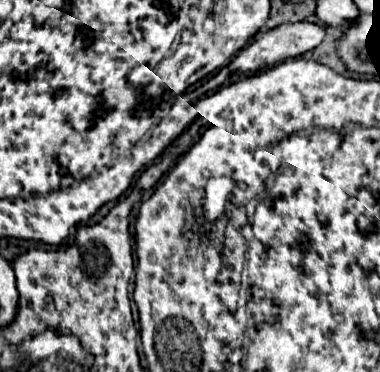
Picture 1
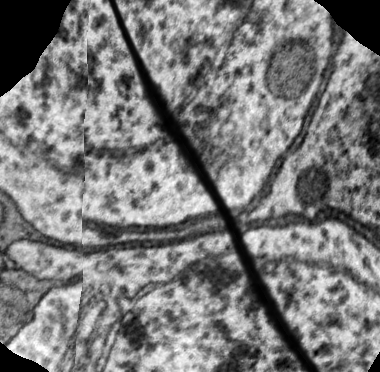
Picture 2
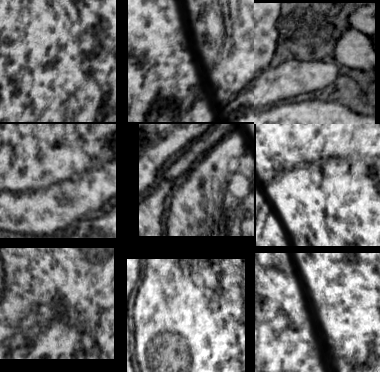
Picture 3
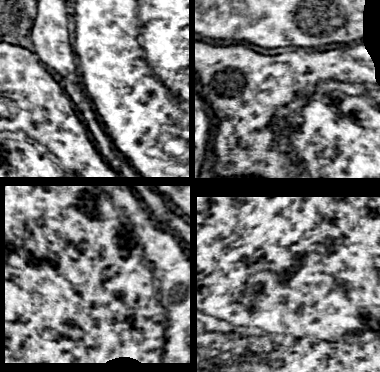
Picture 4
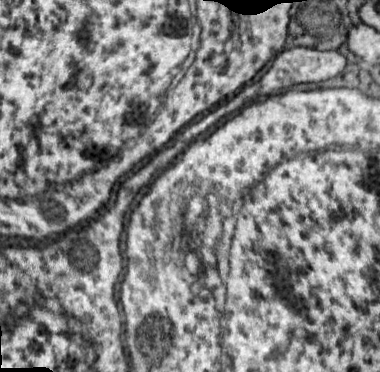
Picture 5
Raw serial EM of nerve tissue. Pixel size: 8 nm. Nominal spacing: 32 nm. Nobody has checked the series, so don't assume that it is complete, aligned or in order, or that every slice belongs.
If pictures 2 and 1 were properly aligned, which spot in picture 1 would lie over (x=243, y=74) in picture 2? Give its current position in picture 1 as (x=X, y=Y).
(x=213, y=315)

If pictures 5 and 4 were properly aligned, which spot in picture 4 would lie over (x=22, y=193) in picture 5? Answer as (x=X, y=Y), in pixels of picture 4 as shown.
(x=159, y=321)

